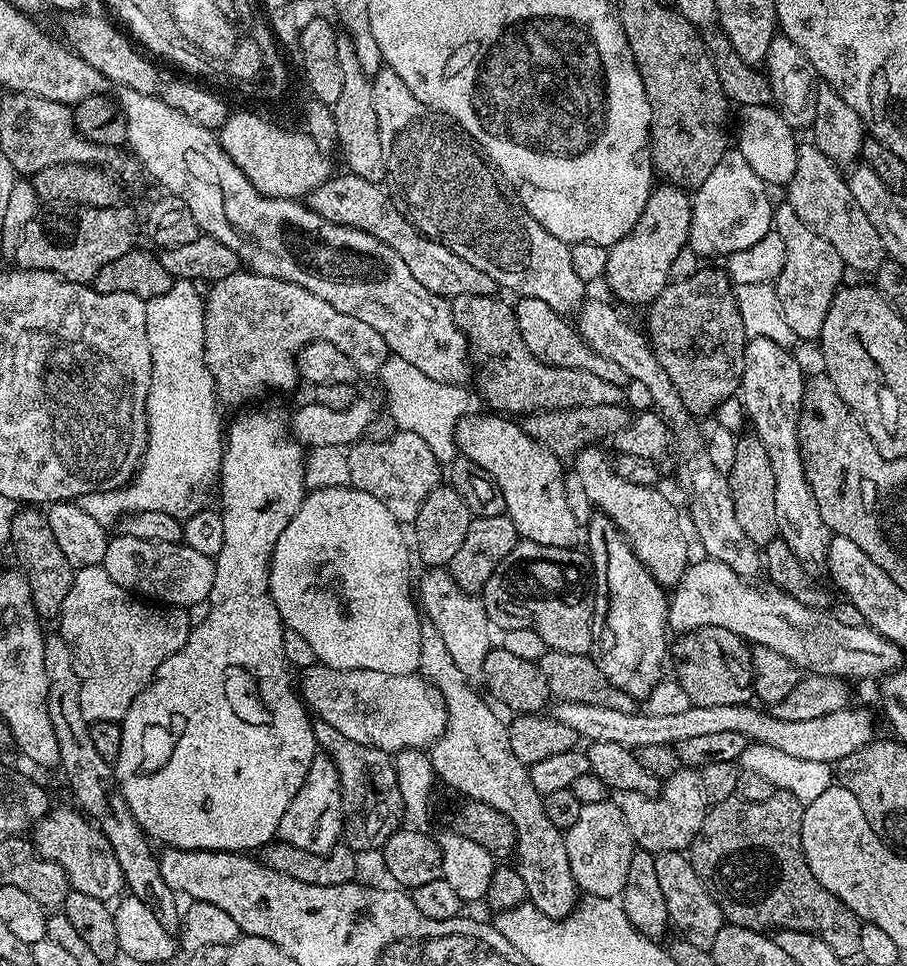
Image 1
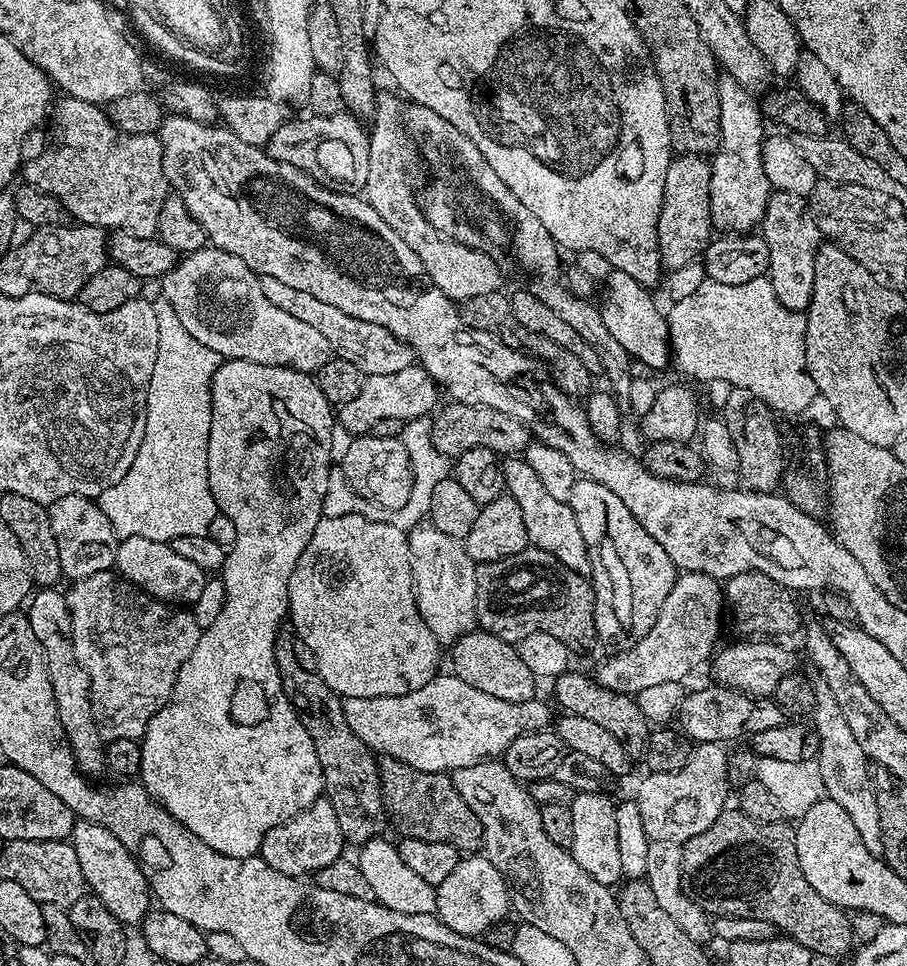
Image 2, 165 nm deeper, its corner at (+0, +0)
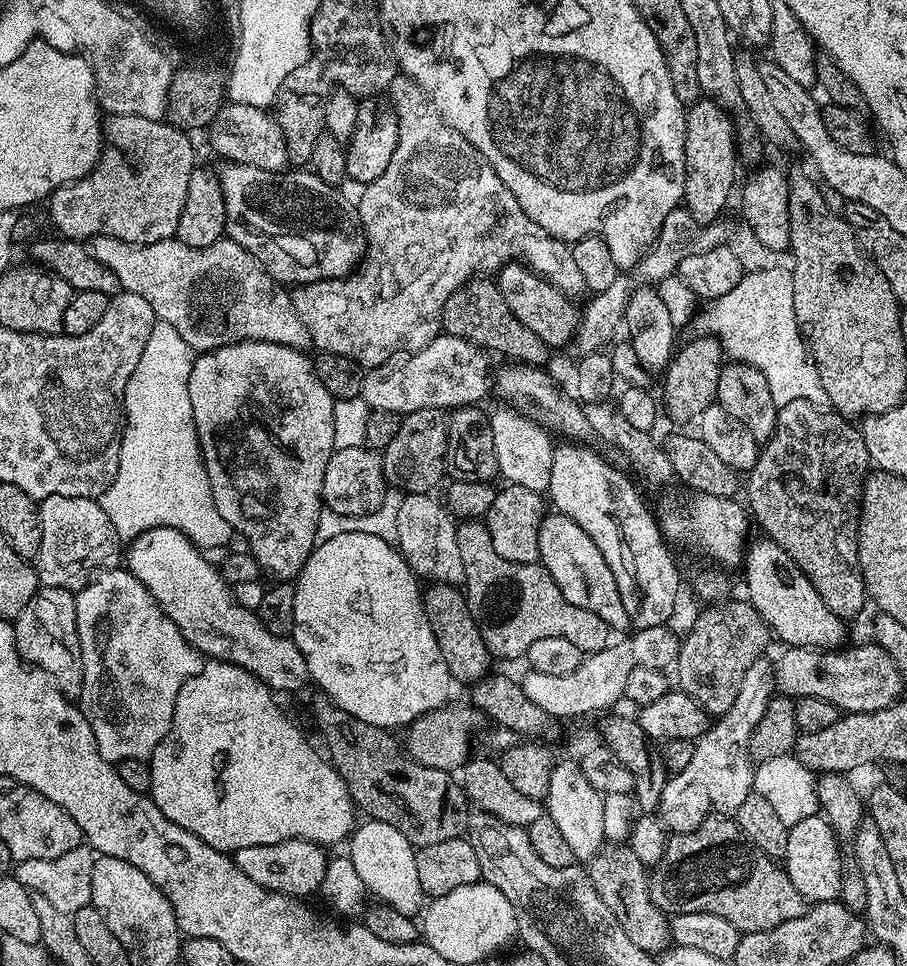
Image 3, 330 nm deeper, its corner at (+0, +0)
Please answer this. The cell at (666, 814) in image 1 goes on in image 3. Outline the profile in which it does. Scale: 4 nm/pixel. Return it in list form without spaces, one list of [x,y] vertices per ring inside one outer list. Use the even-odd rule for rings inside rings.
[[[761,658],[754,662],[739,687],[734,704],[695,741],[694,755],[687,766],[681,772],[669,775],[658,809],[659,819],[669,833],[694,830],[713,814],[735,814],[742,802],[753,795],[754,761],[748,753],[750,734],[754,734],[754,726],[758,726],[762,714],[766,714],[766,706],[776,687],[773,665],[766,661]]]

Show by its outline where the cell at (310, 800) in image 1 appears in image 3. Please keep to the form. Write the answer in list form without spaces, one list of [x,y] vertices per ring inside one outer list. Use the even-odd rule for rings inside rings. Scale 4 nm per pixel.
[[[287,840],[266,846],[246,846],[234,853],[234,859],[238,870],[242,870],[246,878],[258,882],[258,886],[287,896],[308,898],[311,892],[319,893],[326,878],[330,856],[324,852],[327,851],[321,845],[309,840]]]

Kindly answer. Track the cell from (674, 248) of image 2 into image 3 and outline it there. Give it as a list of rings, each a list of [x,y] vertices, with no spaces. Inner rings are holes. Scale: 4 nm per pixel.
[[[701,98],[691,105],[686,112],[686,134],[684,135],[684,198],[683,207],[688,207],[688,216],[700,224],[710,224],[728,204],[728,191],[736,180],[738,165],[738,128],[732,125],[727,111],[715,100]]]

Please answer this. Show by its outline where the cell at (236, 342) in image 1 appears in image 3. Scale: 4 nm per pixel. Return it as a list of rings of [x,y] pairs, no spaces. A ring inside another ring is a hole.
[[[397,74],[390,82],[386,96],[398,118],[398,146],[394,150],[394,158],[390,158],[390,166],[386,166],[382,178],[378,178],[373,184],[367,185],[361,191],[364,193],[360,196],[358,223],[366,237],[366,255],[362,261],[362,267],[339,280],[315,280],[312,284],[293,287],[290,292],[294,302],[294,310],[298,310],[298,318],[302,318],[302,326],[306,326],[306,330],[310,330],[313,345],[320,352],[342,354],[365,369],[377,368],[380,364],[399,357],[401,354],[417,352],[419,348],[428,345],[435,336],[441,335],[442,310],[446,306],[446,298],[450,298],[450,294],[454,294],[454,290],[458,290],[463,284],[467,284],[469,280],[479,277],[481,274],[495,274],[504,265],[513,262],[522,263],[533,272],[537,272],[539,276],[545,276],[555,288],[562,290],[562,294],[566,294],[569,298],[580,298],[580,295],[585,295],[588,292],[586,278],[582,278],[581,272],[578,271],[578,265],[574,262],[572,244],[542,230],[542,226],[538,226],[538,222],[534,222],[534,218],[530,218],[530,214],[526,214],[526,210],[522,210],[522,206],[518,206],[518,198],[514,198],[514,194],[510,194],[510,190],[506,190],[506,182],[502,182],[502,178],[498,178],[498,174],[492,169],[490,162],[486,162],[486,158],[477,148],[470,146],[470,142],[466,142],[466,138],[462,138],[462,134],[458,134],[458,130],[454,130],[444,121],[442,114],[438,114],[434,102],[422,90],[422,86],[414,83],[409,76]]]

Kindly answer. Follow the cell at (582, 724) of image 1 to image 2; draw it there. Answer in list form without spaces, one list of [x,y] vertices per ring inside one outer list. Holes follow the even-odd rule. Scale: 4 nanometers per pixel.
[[[437,674],[430,682],[426,682],[426,686],[401,696],[347,698],[344,700],[344,713],[351,730],[373,753],[398,758],[418,770],[451,773],[503,755],[510,743],[524,733],[545,731],[553,723],[554,715],[542,700],[502,702],[502,698],[494,698],[491,694],[482,694],[482,690],[474,690],[474,686],[466,686],[466,682],[457,676]]]

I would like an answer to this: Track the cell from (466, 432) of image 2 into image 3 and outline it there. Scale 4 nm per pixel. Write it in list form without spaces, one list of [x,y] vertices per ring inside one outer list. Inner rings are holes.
[[[443,408],[414,410],[401,419],[398,434],[382,450],[384,474],[389,485],[405,488],[405,493],[431,493],[432,487],[446,476],[448,455],[448,416]]]

